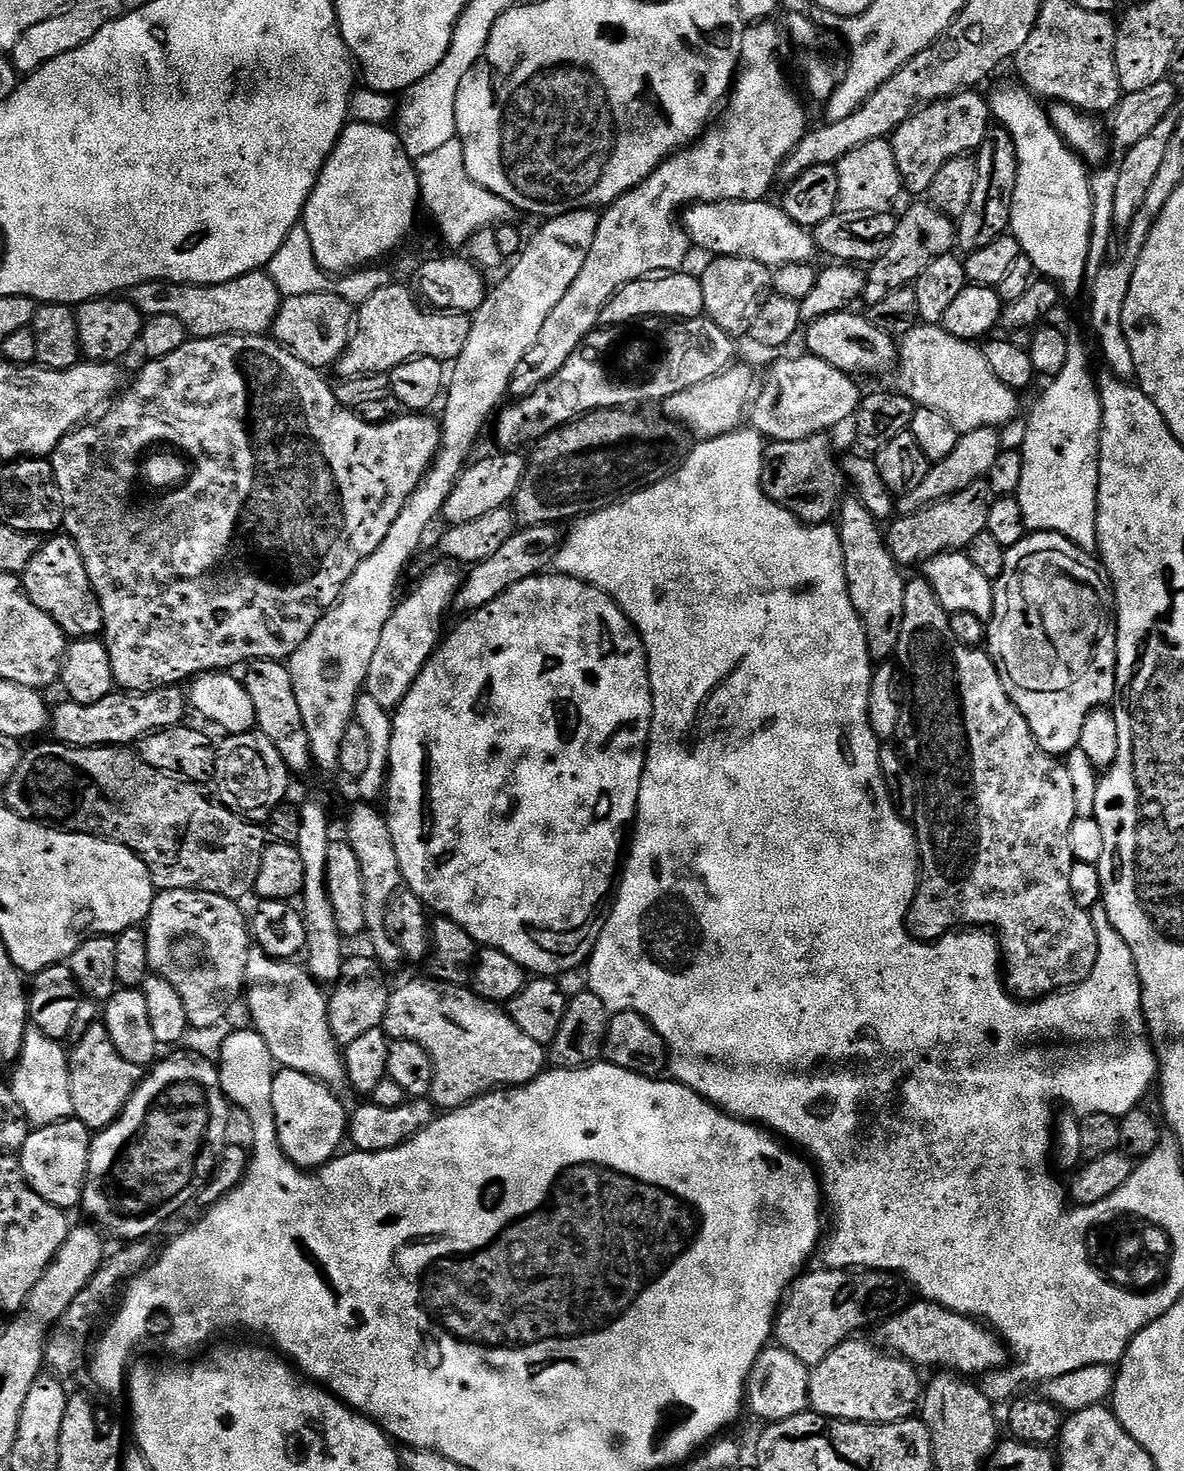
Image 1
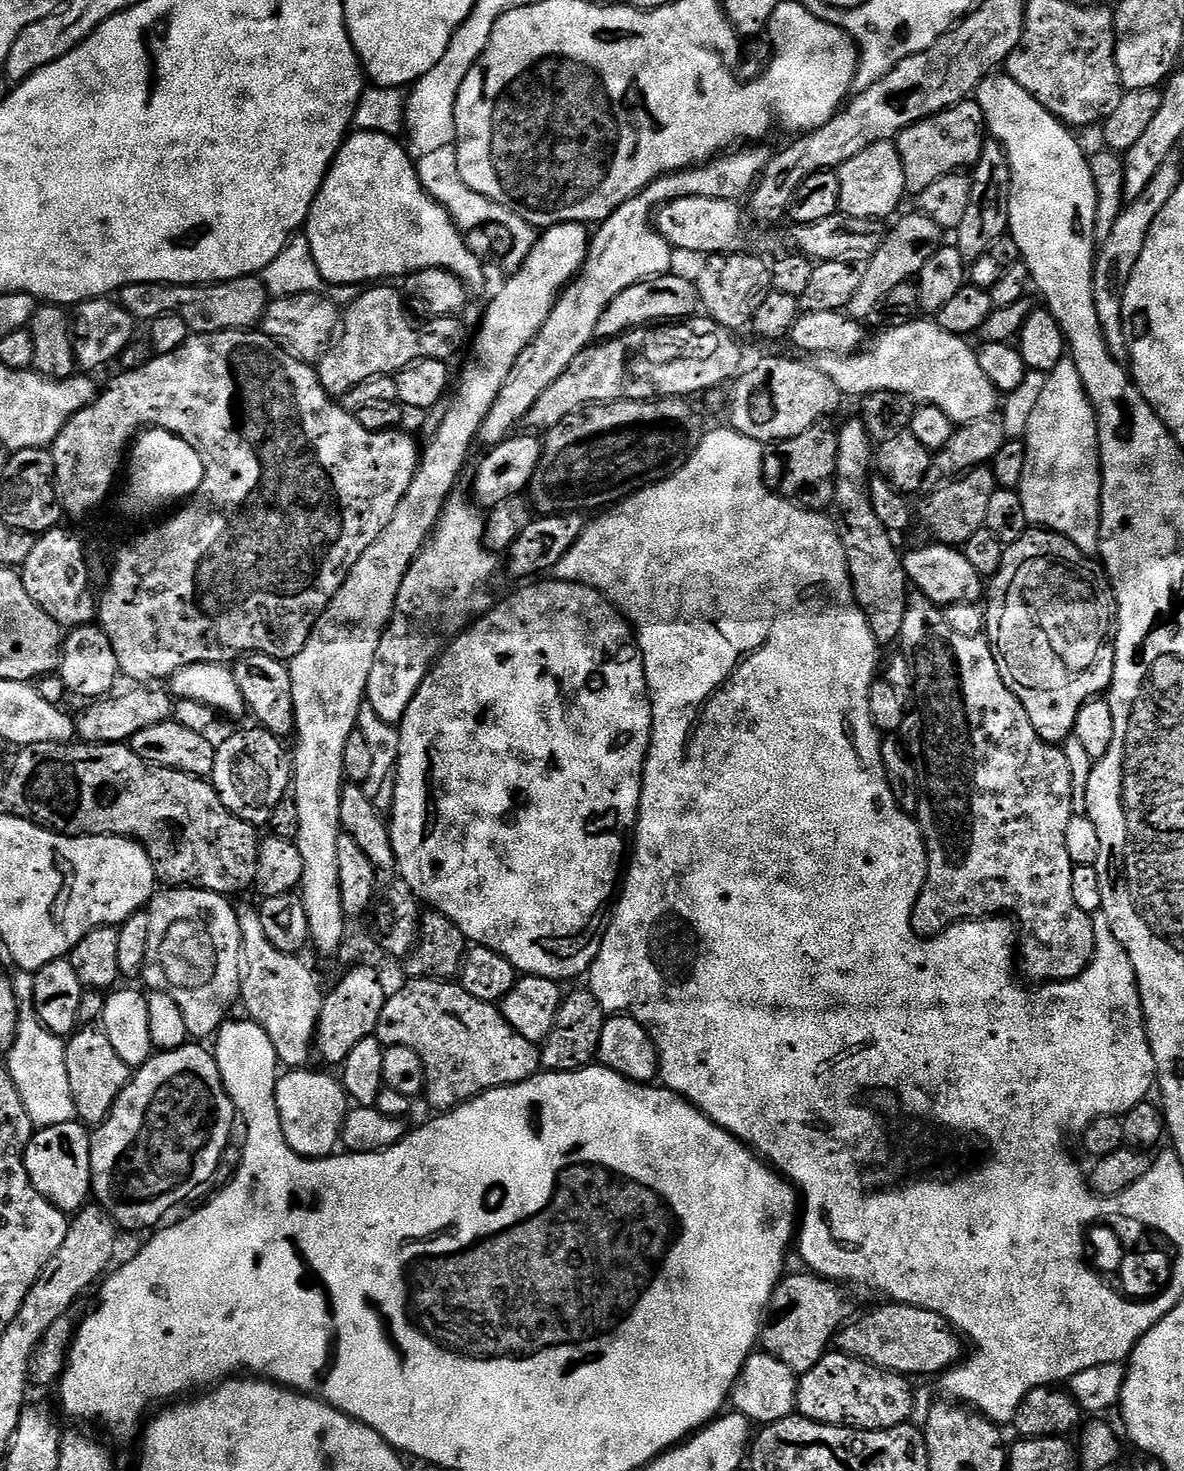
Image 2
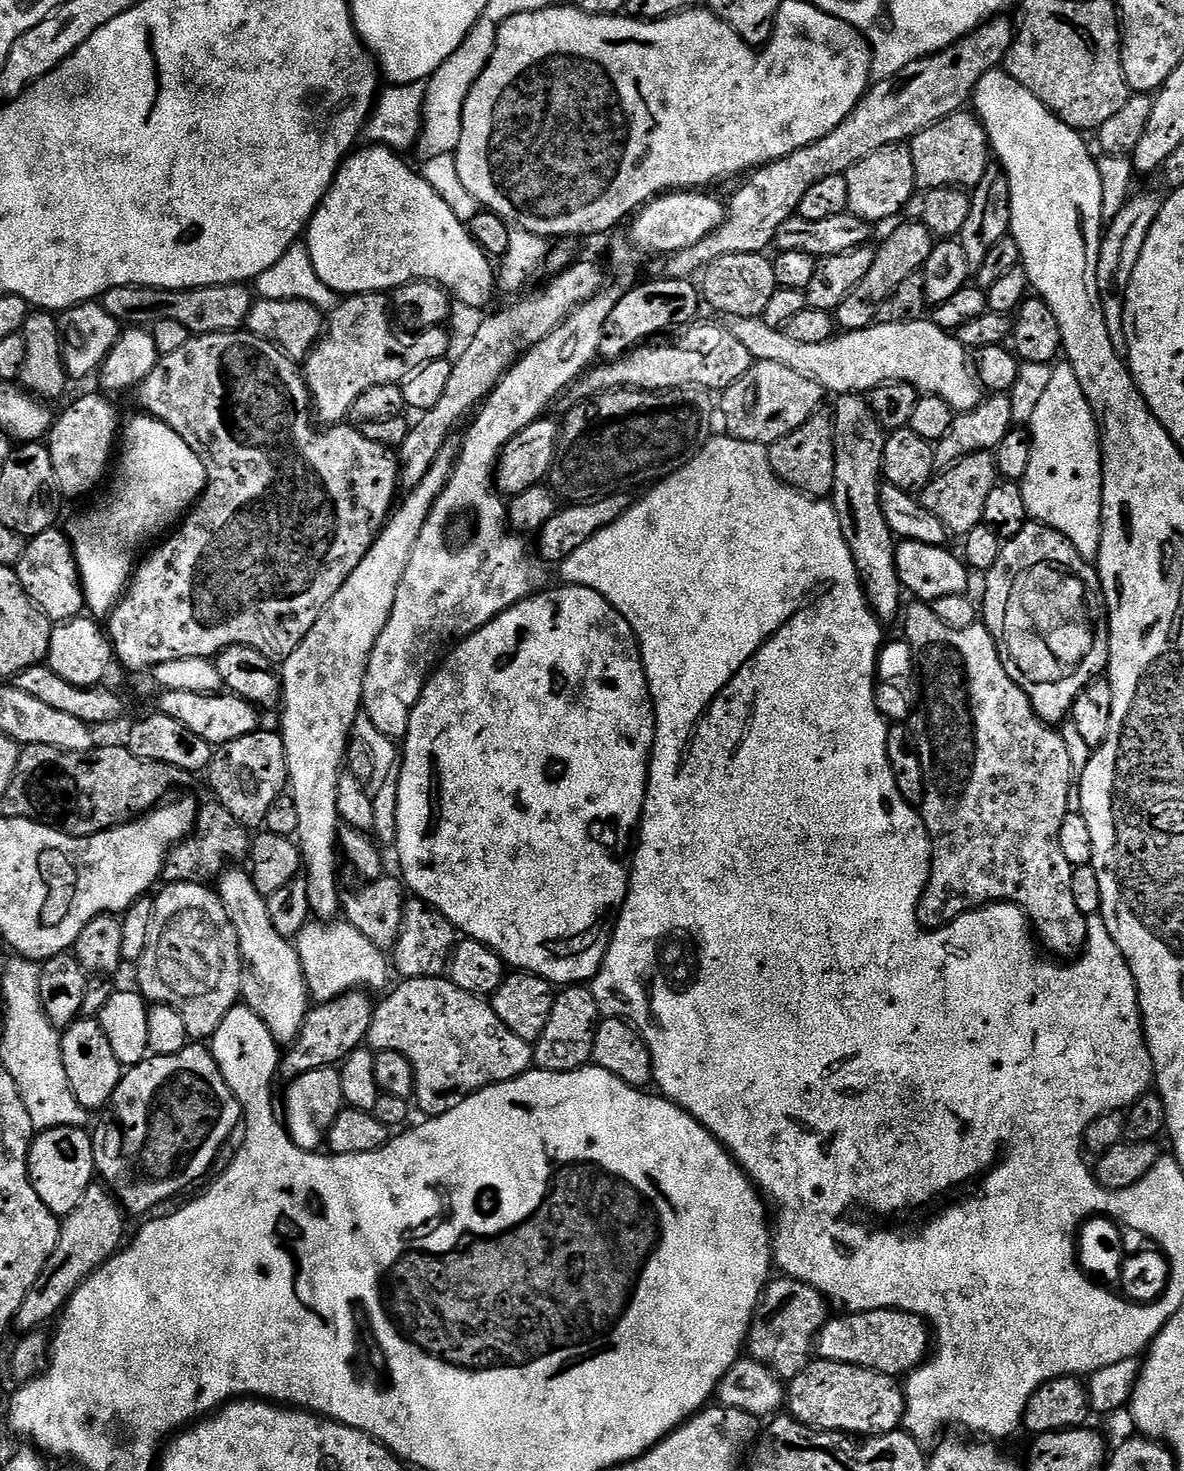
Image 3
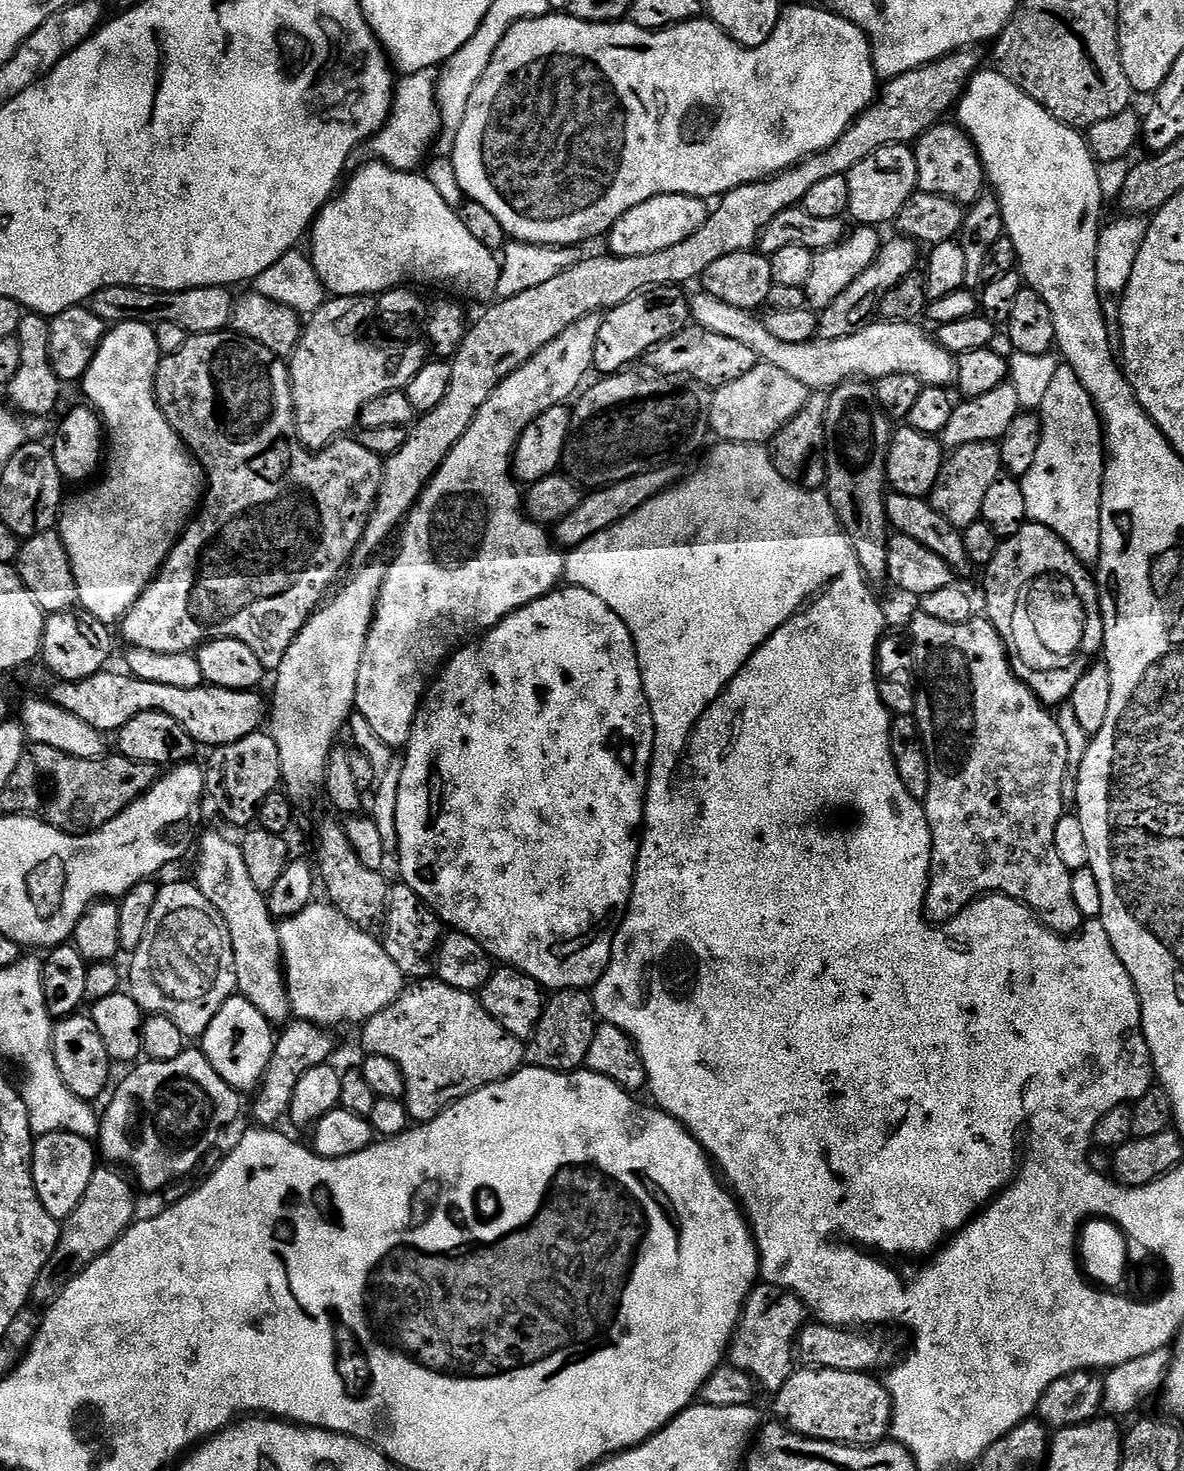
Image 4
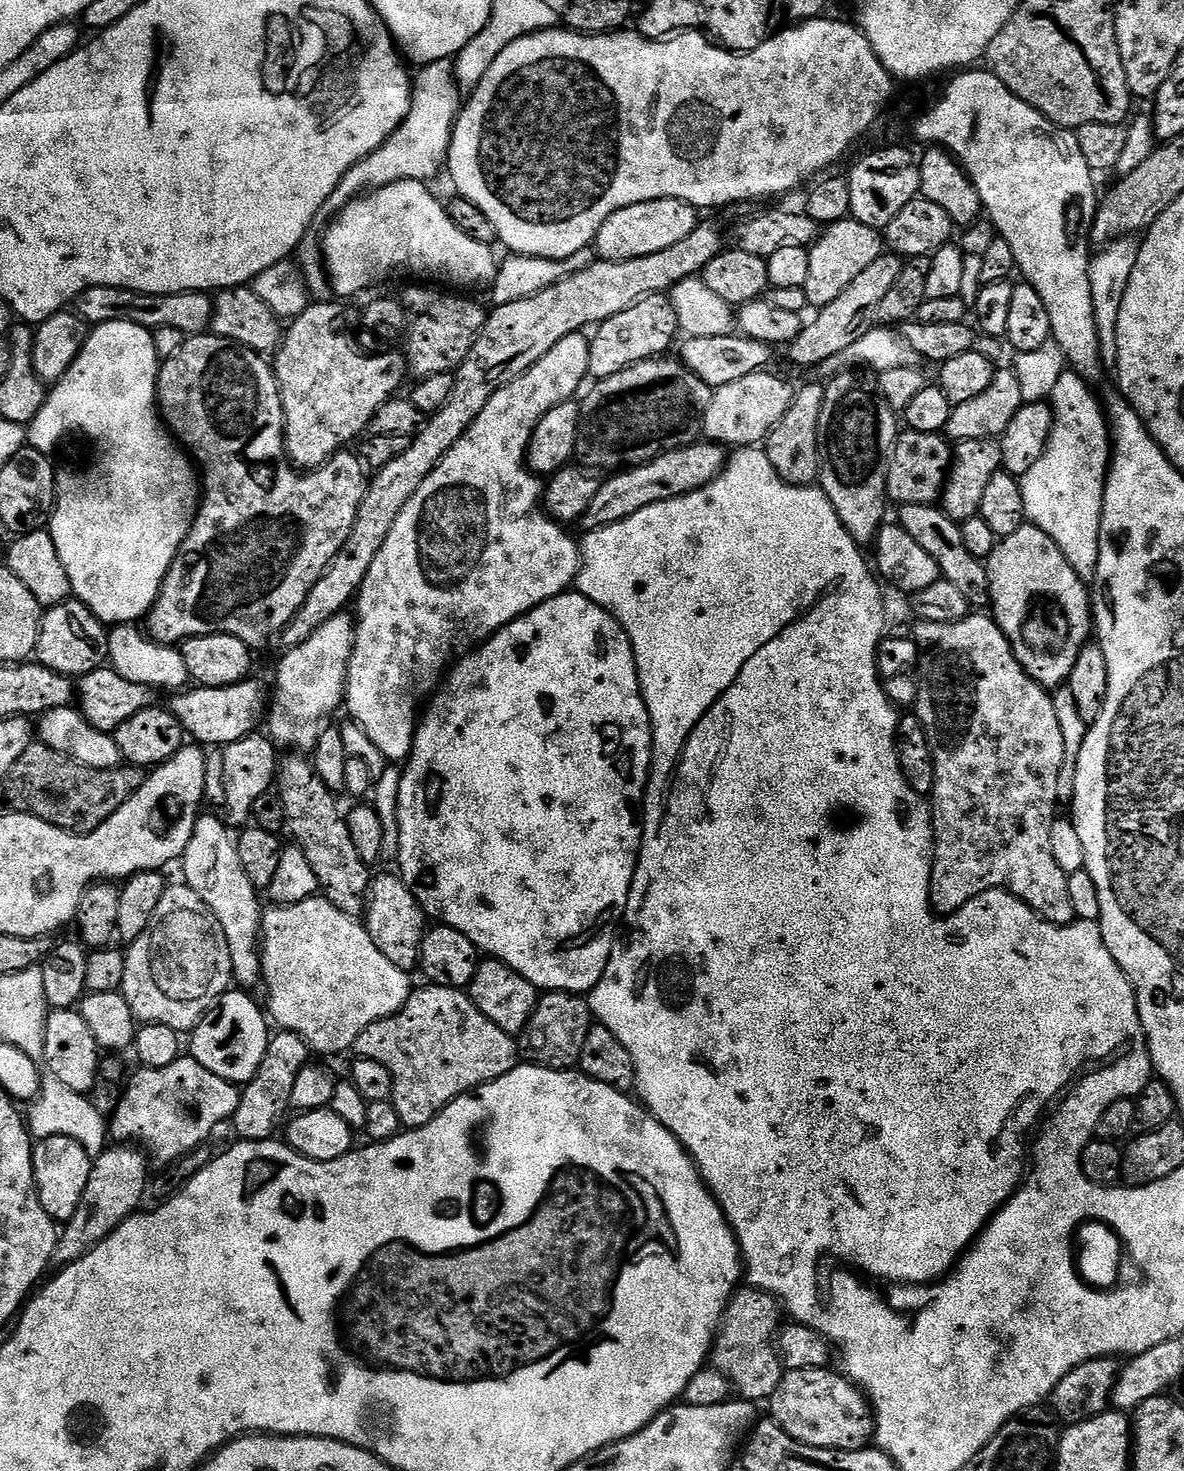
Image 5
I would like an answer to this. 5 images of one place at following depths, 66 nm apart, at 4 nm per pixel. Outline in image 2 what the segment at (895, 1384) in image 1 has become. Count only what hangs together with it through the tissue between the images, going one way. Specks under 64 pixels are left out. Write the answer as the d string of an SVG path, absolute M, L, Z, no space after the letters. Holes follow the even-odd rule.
M829 1350L811 1370L799 1377L796 1386L796 1412L819 1424L841 1424L877 1432L909 1423L912 1417L912 1388L909 1377L890 1372L849 1356Z

